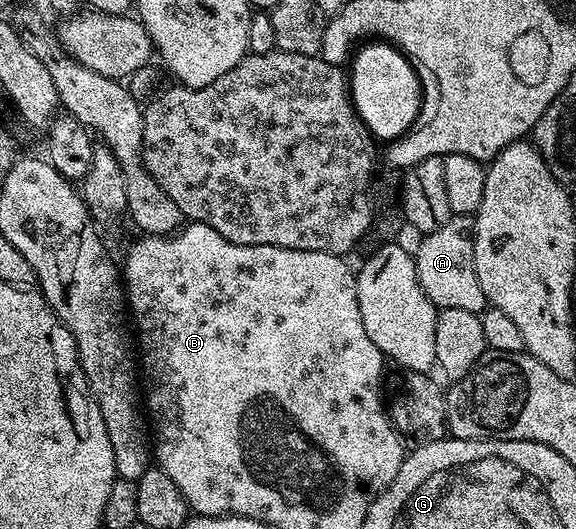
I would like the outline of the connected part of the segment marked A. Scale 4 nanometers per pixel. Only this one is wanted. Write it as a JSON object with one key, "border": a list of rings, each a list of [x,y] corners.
{"border":[[[452,215],[446,224],[439,226],[439,230],[424,233],[415,257],[419,286],[423,286],[427,298],[437,305],[438,309],[471,310],[480,314],[487,307],[483,286],[479,286],[479,278],[475,274],[472,237],[474,231],[473,216]]]}

